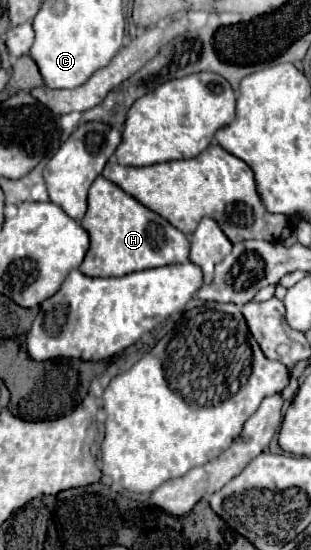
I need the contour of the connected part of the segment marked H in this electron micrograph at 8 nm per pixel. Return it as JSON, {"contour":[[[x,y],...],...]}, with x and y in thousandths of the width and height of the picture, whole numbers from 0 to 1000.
{"contour":[[[315,322],[283,347],[283,384],[257,409],[289,427],[289,453],[257,482],[257,493],[283,504],[386,504],[605,475],[605,431],[334,322]]]}

